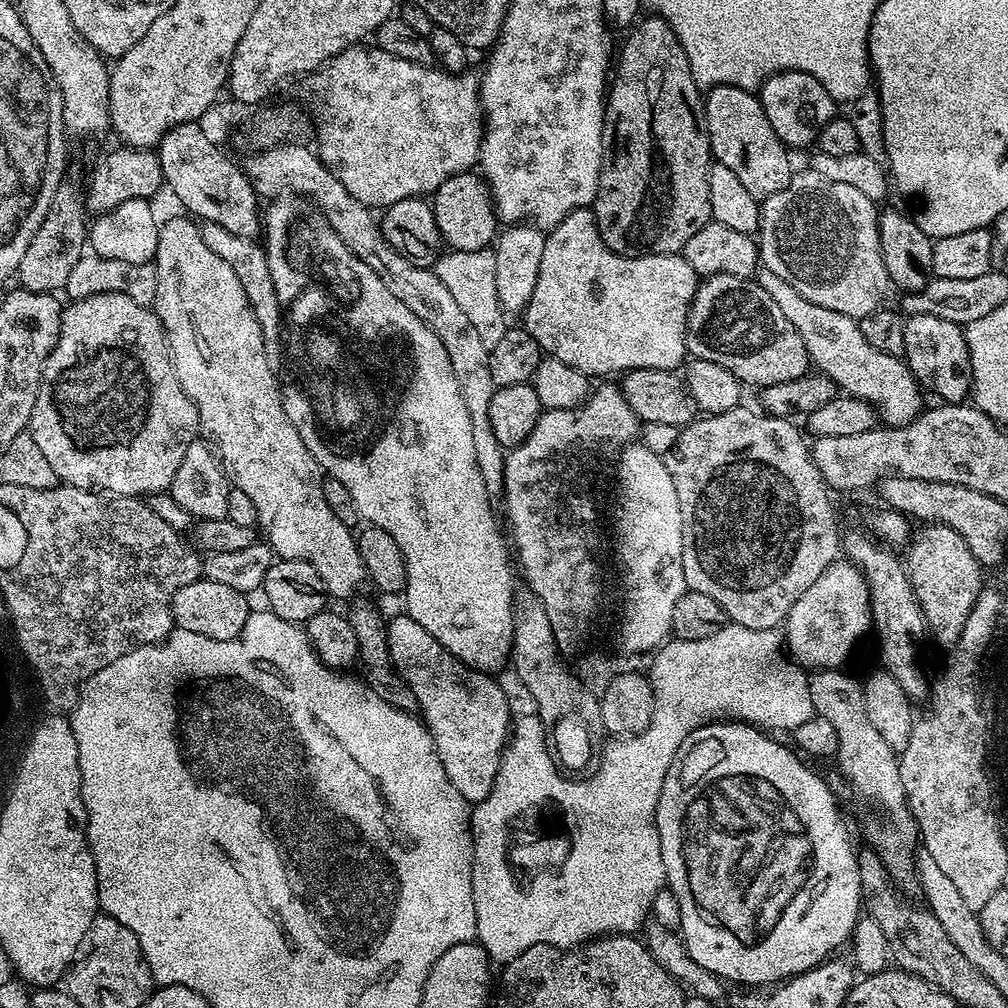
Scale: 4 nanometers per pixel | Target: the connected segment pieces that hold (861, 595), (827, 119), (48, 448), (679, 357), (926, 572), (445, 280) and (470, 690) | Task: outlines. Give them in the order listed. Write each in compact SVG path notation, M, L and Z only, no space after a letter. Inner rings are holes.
M840 558L829 564L822 574L818 574L814 586L810 586L810 590L806 590L806 594L802 594L802 598L798 598L794 606L790 606L782 625L782 640L786 645L787 655L805 669L836 670L844 666L848 655L855 650L856 643L867 632L869 635L871 628L872 607L868 604L868 584L855 564Z
M776 72L760 85L758 95L766 118L770 118L770 126L774 126L774 134L792 150L815 145L821 130L838 116L837 101L832 99L826 86L805 72Z
M107 292L96 294L85 300L73 300L61 311L60 337L56 343L56 349L48 356L48 361L42 366L40 378L40 393L36 395L36 405L32 411L30 431L42 454L50 458L50 466L54 466L57 477L65 485L73 488L87 488L99 490L104 494L113 496L135 496L148 498L153 493L167 493L174 482L174 474L178 474L178 466L182 466L182 458L186 450L198 438L200 432L200 415L196 404L182 390L182 386L176 377L176 371L172 369L172 358L168 350L168 341L164 334L164 327L156 317L152 308L138 306L128 296Z
M591 207L579 208L570 213L561 224L556 225L547 233L542 250L542 262L538 270L538 282L534 286L534 294L522 313L523 327L540 344L545 353L551 354L555 359L566 362L572 368L578 369L589 378L604 376L607 372L618 372L624 374L633 368L663 368L676 370L685 363L688 352L688 307L696 296L698 277L696 271L690 266L690 262L684 260L683 255L673 254L671 256L620 256L611 252L602 242L600 232L596 228L596 218L592 214Z
M924 524L921 529L911 537L906 548L908 581L912 583L925 629L938 643L951 646L958 642L962 626L966 626L966 618L970 618L970 610L980 593L982 565L954 530L941 524Z
M491 247L482 250L466 250L465 252L445 251L434 265L438 278L442 278L442 286L454 294L454 302L462 306L462 314L470 318L470 326L478 330L478 338L488 349L497 345L508 331L510 324L506 322L504 307L498 302L498 282L496 281L496 253Z
M401 614L392 621L389 619L386 629L392 665L416 700L419 719L428 729L428 735L432 737L432 745L436 747L442 770L446 770L446 778L450 778L452 785L464 795L465 800L475 802L486 798L486 794L492 788L496 768L500 765L500 754L510 735L508 700L504 697L503 690L492 681L495 679L491 675L469 668L462 661L452 657L427 630L418 626L418 622L414 622L412 616Z

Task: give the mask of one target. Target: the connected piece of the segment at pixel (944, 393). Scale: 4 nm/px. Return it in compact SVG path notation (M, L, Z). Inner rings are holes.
M910 316L904 326L906 363L925 389L946 404L962 404L972 390L972 360L968 357L965 329L937 316ZM928 387L928 388L927 388Z

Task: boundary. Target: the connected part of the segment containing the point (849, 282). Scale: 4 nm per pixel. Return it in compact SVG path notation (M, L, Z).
M811 170L805 172L797 171L793 175L792 180L784 189L773 196L765 196L762 200L762 220L772 231L772 264L771 271L775 272L781 280L784 280L790 286L794 286L794 290L798 290L798 294L802 294L802 298L806 298L810 302L814 302L818 306L826 306L826 310L834 310L843 316L853 318L861 318L870 315L881 307L880 299L884 296L884 291L889 291L890 281L886 274L886 266L884 265L884 255L880 249L880 217L878 215L877 201L866 198L866 194L862 194L862 190L857 190L854 186L846 186L846 182L830 182L830 178L826 178L822 174Z

